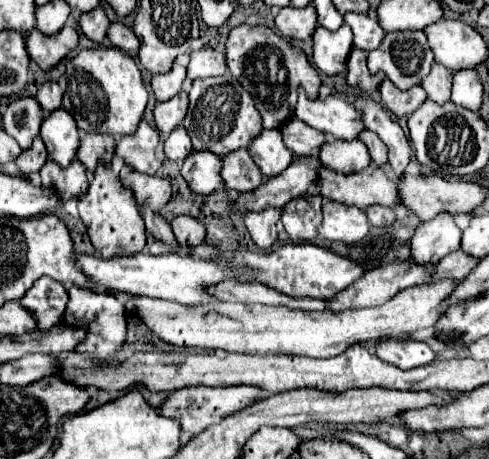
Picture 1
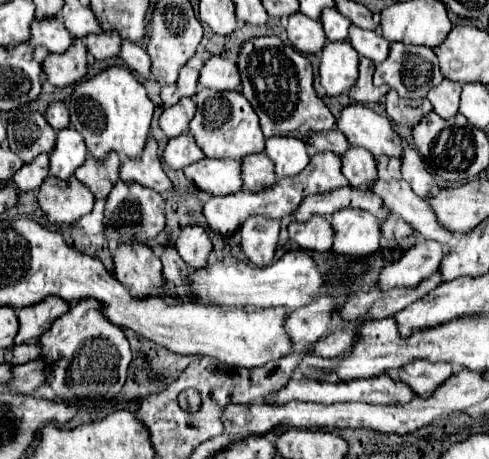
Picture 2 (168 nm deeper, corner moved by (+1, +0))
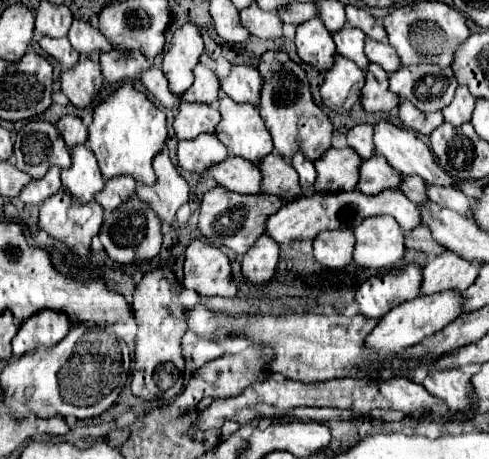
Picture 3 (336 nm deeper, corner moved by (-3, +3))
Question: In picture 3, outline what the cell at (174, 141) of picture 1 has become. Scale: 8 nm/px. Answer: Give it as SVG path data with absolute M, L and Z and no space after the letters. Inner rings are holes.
M202 133L202 137L194 141L178 141L178 163L186 171L202 173L208 165L222 161L226 155L226 147L214 133Z

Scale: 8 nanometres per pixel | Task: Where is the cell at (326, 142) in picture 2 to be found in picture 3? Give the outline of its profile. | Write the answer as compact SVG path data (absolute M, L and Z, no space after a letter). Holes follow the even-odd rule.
M356 125L346 135L348 147L352 147L362 159L374 155L374 143L372 143L372 125Z

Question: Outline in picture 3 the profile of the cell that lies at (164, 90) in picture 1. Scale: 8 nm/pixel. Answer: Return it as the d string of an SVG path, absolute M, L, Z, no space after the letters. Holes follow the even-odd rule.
M198 63L194 67L194 83L188 91L184 91L180 95L182 101L186 103L216 103L218 101L218 77L212 69L204 67L202 63Z

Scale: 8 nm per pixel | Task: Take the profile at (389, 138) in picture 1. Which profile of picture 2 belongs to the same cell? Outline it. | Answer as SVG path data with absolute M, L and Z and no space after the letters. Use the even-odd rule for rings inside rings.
M408 144L404 146L404 156L402 156L402 178L410 184L410 188L422 196L422 198L430 198L432 196L432 188L434 188L434 178L432 174L426 170L424 160L418 156L418 152L414 148L408 148Z

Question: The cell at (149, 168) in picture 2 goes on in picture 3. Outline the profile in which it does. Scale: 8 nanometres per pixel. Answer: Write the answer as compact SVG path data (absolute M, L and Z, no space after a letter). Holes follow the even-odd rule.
M160 151L154 157L152 167L156 173L156 183L144 185L142 181L138 181L136 195L148 201L166 225L172 225L178 207L188 201L188 183L174 169L168 151Z

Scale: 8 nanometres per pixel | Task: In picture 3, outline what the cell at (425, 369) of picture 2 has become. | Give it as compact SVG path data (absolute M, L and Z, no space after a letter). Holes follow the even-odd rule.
M444 369L438 373L428 373L428 377L422 381L424 389L442 399L450 411L466 411L472 407L468 401L470 393L470 375L466 375L460 369Z

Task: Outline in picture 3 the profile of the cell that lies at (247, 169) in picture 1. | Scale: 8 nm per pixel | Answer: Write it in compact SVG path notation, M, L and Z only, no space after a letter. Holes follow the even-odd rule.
M268 155L258 163L262 183L262 193L278 195L278 197L296 197L300 195L298 185L298 173L292 169L288 157L280 155Z

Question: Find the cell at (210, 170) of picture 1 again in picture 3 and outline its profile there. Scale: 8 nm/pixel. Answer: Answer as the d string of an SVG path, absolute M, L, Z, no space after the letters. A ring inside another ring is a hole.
M226 157L224 161L210 165L204 171L220 187L234 193L258 193L260 191L260 173L258 167L242 157Z

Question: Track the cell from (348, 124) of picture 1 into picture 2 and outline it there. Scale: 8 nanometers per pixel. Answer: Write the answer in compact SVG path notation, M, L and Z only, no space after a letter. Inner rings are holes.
M350 104L342 110L336 124L352 146L366 148L374 158L402 158L402 138L394 132L386 116L380 116L362 104Z

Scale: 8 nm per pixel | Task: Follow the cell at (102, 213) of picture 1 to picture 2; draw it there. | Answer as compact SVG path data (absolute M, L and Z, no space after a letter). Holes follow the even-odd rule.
M140 242L120 244L114 256L116 280L130 288L132 296L158 296L158 288L166 286L162 276L162 262L158 256Z

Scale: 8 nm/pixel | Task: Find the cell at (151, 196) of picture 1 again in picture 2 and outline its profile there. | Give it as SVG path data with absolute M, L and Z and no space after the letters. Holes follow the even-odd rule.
M118 182L106 200L104 216L102 216L104 234L106 234L110 248L116 248L130 240L138 240L146 244L148 240L156 238L156 234L164 228L164 214L160 212L160 204L162 204L162 194L150 188L142 188L140 184Z

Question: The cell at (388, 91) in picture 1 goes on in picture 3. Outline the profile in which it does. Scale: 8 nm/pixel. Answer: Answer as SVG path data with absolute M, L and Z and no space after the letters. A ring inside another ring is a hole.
M404 99L398 105L398 119L404 123L406 129L412 129L412 131L418 131L424 135L430 135L444 121L440 111L422 113L410 101L404 101Z

